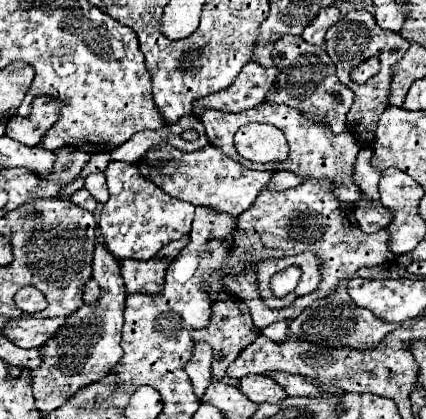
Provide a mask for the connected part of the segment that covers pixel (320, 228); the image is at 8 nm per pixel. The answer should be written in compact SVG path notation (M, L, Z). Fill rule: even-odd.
M326 179L306 181L304 185L286 189L280 193L262 191L256 203L248 211L244 211L244 215L238 217L238 231L240 235L236 235L236 243L234 243L236 263L232 263L232 267L236 267L238 277L236 279L228 277L228 289L232 291L232 295L236 295L248 305L252 321L258 329L264 329L268 323L276 323L280 319L296 319L304 309L310 307L310 303L330 297L336 291L338 283L346 277L352 277L358 269L382 265L394 259L394 255L386 247L388 233L386 231L364 233L356 223L354 209L340 207L336 203L336 197L332 195L332 183L328 183ZM306 249L316 251L316 255L320 255L320 263L324 271L324 279L320 287L316 289L316 293L304 295L296 299L292 307L284 307L280 311L264 307L264 303L260 301L260 295L256 295L256 287L252 287L252 271L250 269L244 271L244 265L246 265L244 251L252 251L252 261L256 261L260 259L260 255L284 257L284 255L298 255L300 251L306 251Z

